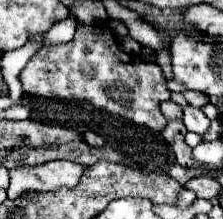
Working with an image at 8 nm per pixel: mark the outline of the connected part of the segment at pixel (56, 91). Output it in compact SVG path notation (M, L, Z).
M81 24L71 42L43 46L21 70L19 80L29 96L89 102L157 132L165 126L159 102L169 100L169 90L161 68L155 62L143 62L125 54L109 26Z

